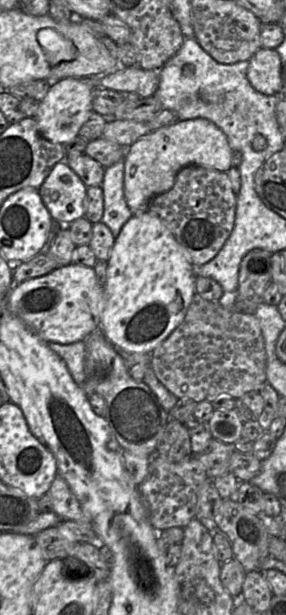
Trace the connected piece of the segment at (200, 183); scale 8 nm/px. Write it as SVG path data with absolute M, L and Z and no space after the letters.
M197 165L183 167L173 187L154 196L149 210L168 228L194 266L212 260L230 236L236 216L237 196L226 172Z

